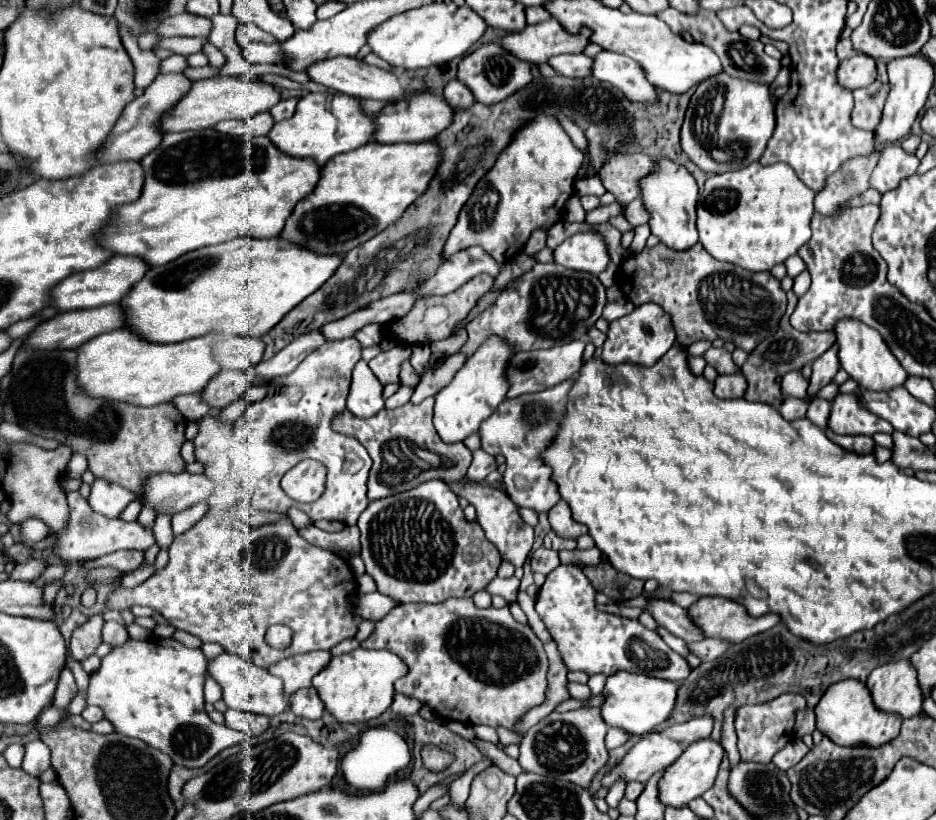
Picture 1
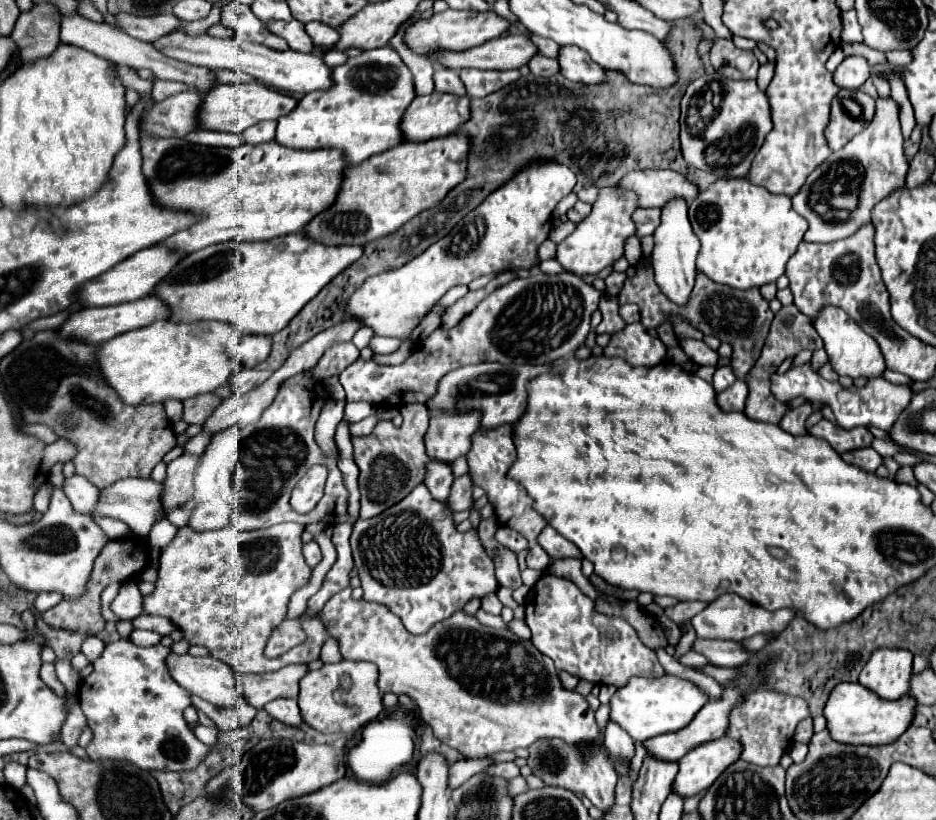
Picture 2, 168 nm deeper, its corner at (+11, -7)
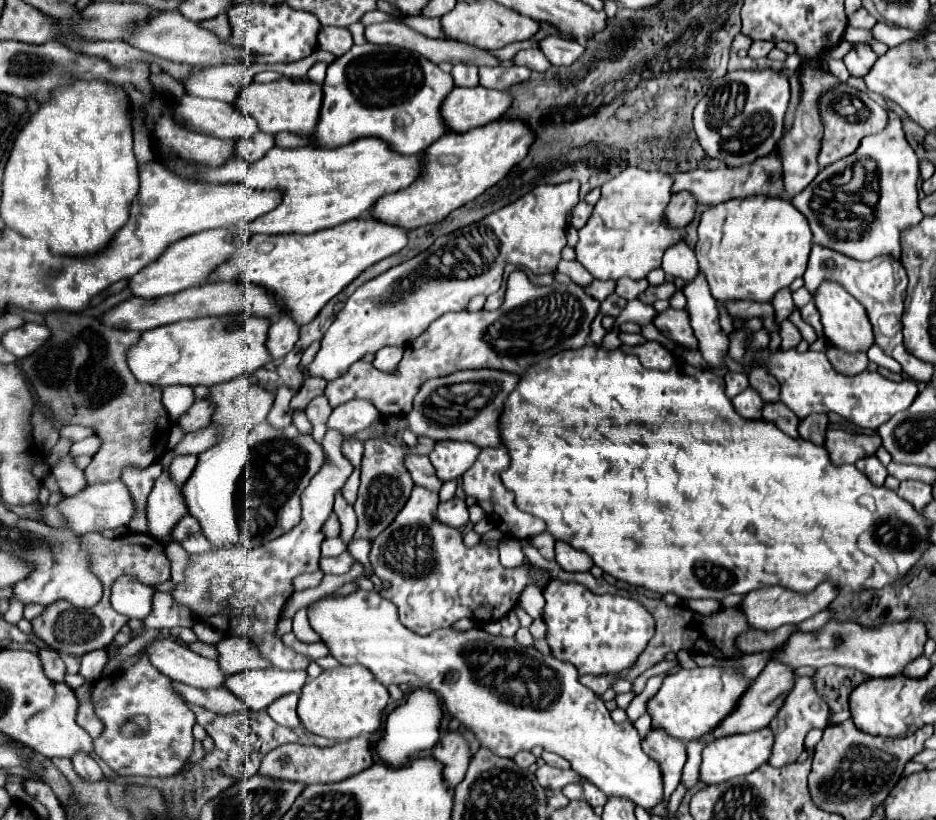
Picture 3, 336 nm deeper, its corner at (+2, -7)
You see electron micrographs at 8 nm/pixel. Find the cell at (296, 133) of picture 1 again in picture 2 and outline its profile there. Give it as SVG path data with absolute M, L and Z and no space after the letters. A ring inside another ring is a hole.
M391 45L349 57L343 65L331 69L331 79L335 79L331 91L307 93L295 111L279 119L275 137L279 145L293 149L341 149L349 165L355 165L405 141L399 125L417 93L409 67Z

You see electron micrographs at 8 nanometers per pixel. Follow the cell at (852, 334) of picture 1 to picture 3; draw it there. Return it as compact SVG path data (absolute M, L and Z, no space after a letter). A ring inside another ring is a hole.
M822 283L820 291L816 293L814 303L822 315L824 335L834 347L838 347L846 353L860 353L860 351L866 353L876 343L874 333L872 333L872 325L866 317L864 307L856 299L852 299L852 295L848 295L838 283Z

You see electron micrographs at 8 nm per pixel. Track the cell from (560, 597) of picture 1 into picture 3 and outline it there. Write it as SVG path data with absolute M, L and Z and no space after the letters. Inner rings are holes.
M550 579L544 589L544 623L548 627L546 641L556 659L572 663L580 675L606 675L620 673L640 657L640 651L648 645L654 635L652 615L634 599L620 595L596 595L584 585L574 581Z

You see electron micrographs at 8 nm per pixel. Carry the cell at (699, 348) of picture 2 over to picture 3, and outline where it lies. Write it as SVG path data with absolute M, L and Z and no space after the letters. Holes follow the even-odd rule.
M666 309L664 313L660 313L654 319L654 325L672 341L676 341L678 345L686 347L686 349L700 349L698 347L698 339L694 337L694 331L688 323L688 313L676 311L676 309Z

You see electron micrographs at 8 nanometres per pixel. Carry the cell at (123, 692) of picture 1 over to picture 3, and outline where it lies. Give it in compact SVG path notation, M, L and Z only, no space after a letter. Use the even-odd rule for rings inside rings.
M140 653L138 661L124 673L94 681L92 703L96 717L104 725L102 735L94 739L94 753L118 775L176 775L194 753L192 725L196 723L196 715L184 697L174 691L172 679L160 673L146 653Z

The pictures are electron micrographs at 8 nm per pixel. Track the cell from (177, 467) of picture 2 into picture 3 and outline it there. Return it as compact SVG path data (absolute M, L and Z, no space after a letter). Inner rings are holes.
M166 469L154 483L152 493L148 495L146 503L146 517L148 517L148 531L162 539L168 535L176 523L188 515L188 505L184 501L182 489L174 483L170 471Z

